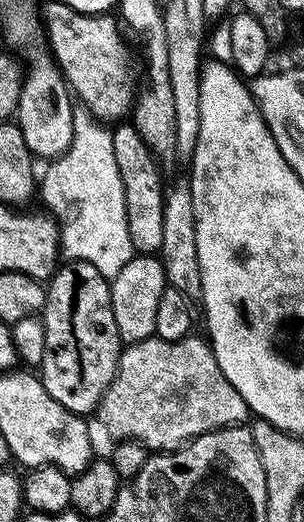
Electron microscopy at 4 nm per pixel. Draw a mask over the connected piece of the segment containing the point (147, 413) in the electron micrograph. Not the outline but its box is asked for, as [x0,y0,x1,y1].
[98,337,250,453]

